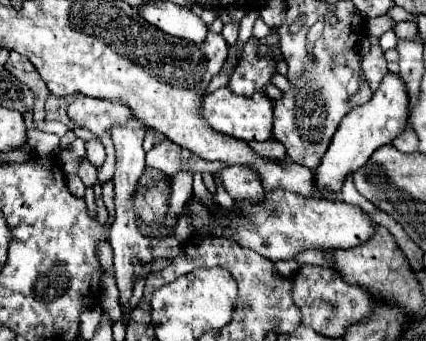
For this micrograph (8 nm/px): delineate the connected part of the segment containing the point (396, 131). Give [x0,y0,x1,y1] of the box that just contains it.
[313,72,407,198]

